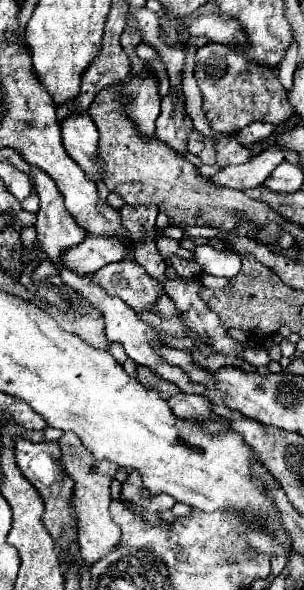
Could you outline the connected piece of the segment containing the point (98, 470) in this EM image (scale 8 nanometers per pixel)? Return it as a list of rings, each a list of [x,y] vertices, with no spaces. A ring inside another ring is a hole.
[[[66,432],[60,438],[62,448],[62,462],[66,472],[74,478],[74,498],[72,498],[72,514],[78,518],[78,544],[82,558],[88,566],[92,566],[96,560],[102,560],[112,548],[116,548],[116,542],[120,542],[120,526],[112,522],[110,516],[110,486],[118,472],[118,464],[112,464],[110,460],[96,460],[88,448],[80,444],[80,438],[74,432]]]

